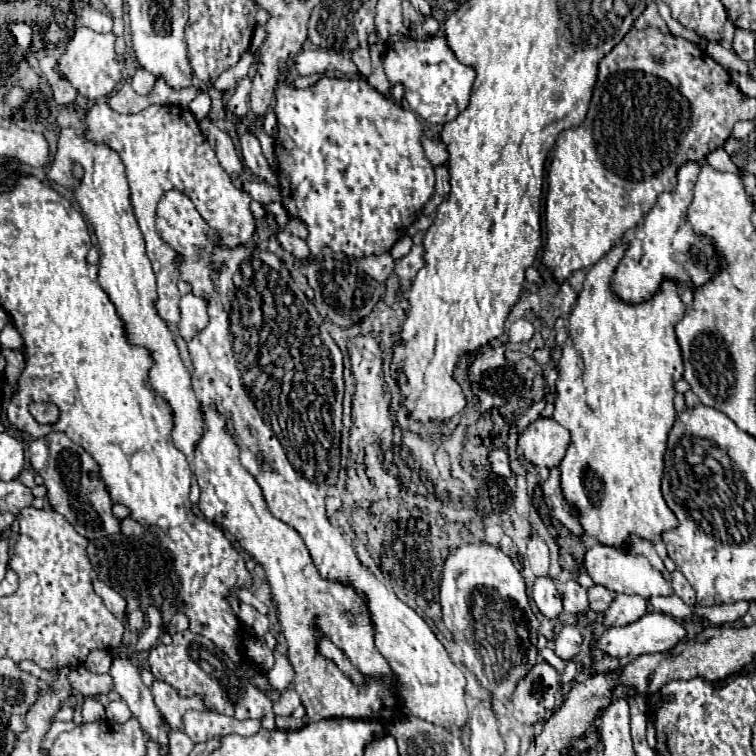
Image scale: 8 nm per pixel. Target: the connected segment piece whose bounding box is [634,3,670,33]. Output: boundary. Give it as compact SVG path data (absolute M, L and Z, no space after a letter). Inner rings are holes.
M650 3L650 5L644 9L644 13L634 21L634 27L636 27L636 29L656 27L656 29L660 29L662 33L670 33L670 31L668 31L668 27L666 27L666 23L664 23L664 19L662 19L662 17L660 17L660 13L658 13L656 3Z

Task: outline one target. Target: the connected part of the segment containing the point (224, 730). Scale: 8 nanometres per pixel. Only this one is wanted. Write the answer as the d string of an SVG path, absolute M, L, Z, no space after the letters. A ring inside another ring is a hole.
M186 711L184 715L184 731L190 735L194 743L204 743L214 737L238 733L244 737L254 735L260 729L258 719L244 719L238 721L234 717L226 717L214 711Z

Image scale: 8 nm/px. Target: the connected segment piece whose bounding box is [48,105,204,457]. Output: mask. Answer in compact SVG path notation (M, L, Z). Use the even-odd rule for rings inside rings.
M74 105L62 107L58 111L56 123L60 127L58 151L52 165L48 167L48 175L52 181L64 185L74 193L80 209L94 227L94 233L98 237L98 249L102 253L98 265L98 283L114 303L118 317L126 327L126 339L132 345L140 345L150 351L154 365L148 371L148 379L152 389L162 395L162 399L166 399L172 409L172 441L186 457L192 457L198 439L202 439L204 433L204 417L200 411L200 401L196 399L190 385L190 373L178 355L174 331L156 311L156 277L146 257L142 233L138 229L138 221L134 219L134 209L130 207L130 189L126 183L122 159L110 147L86 139L86 123L82 119L82 111L78 111ZM74 163L82 165L82 179L76 179L72 175Z

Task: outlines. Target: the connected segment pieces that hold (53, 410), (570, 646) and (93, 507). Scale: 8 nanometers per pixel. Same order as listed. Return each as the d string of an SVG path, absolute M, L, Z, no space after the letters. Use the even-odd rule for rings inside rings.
M32 403L30 413L40 423L56 423L58 421L58 407L52 403Z
M564 625L554 639L554 653L562 661L570 661L580 653L580 645L582 645L580 631L574 625Z
M48 433L30 443L30 463L34 471L44 479L48 489L48 501L66 521L86 539L108 537L120 531L120 521L112 515L112 499L100 479L98 463L64 433Z

